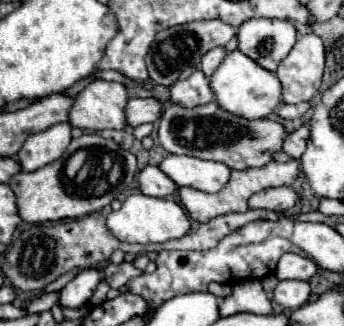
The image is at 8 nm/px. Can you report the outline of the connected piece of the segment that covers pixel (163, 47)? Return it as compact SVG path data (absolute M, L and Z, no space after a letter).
M219 19L213 21L195 21L195 23L187 23L187 25L179 25L179 27L169 27L165 31L161 31L155 41L153 41L153 49L147 53L147 71L149 71L149 79L161 87L171 87L179 75L191 67L197 65L201 61L201 57L211 49L211 47L223 47L233 35L237 33L235 27L227 25L227 23L219 23Z

